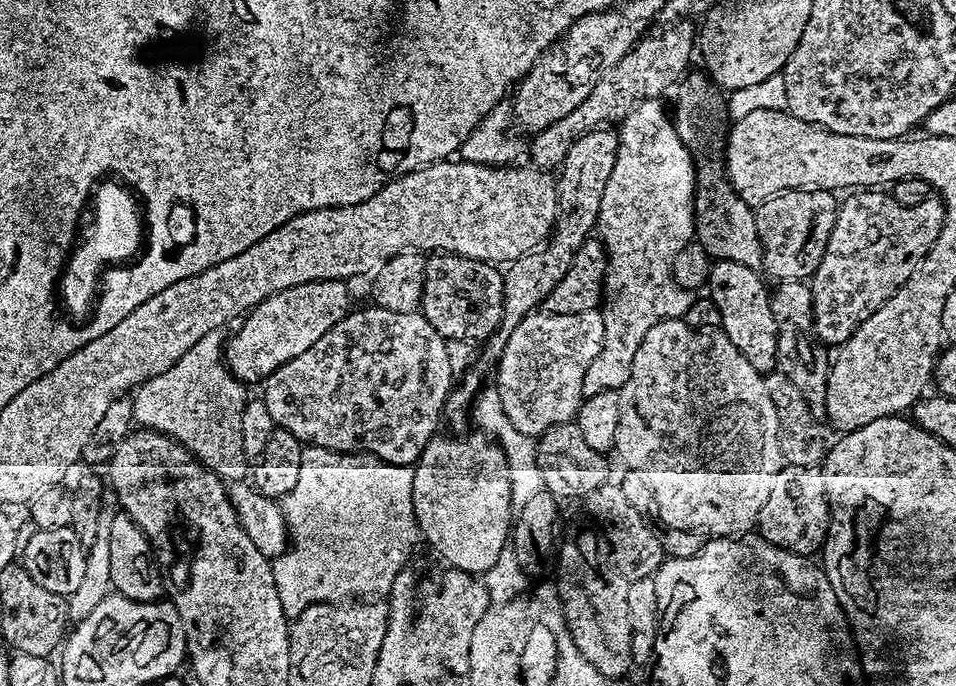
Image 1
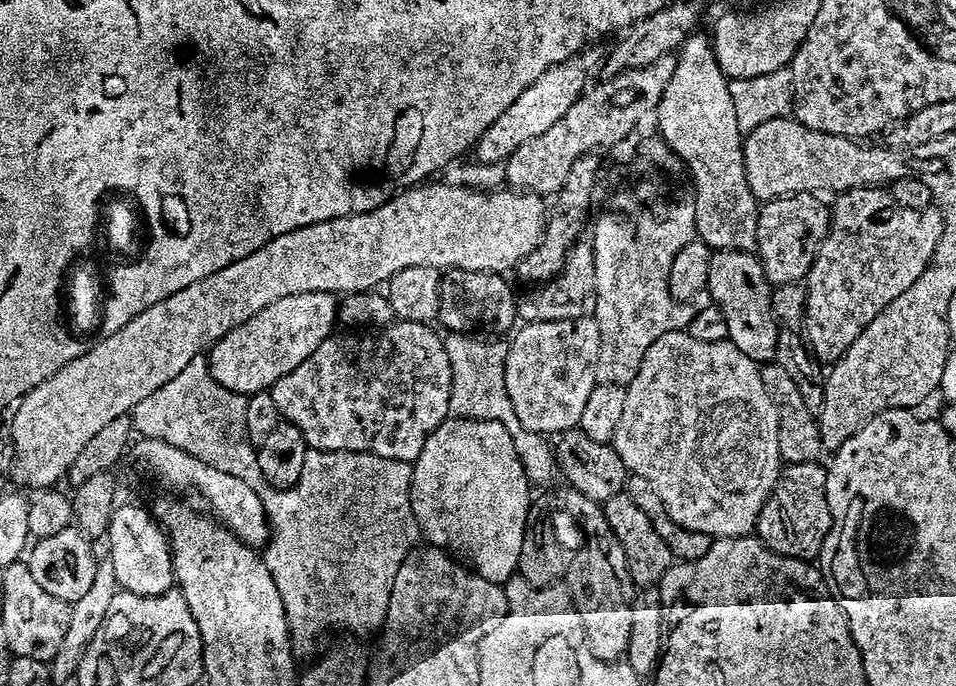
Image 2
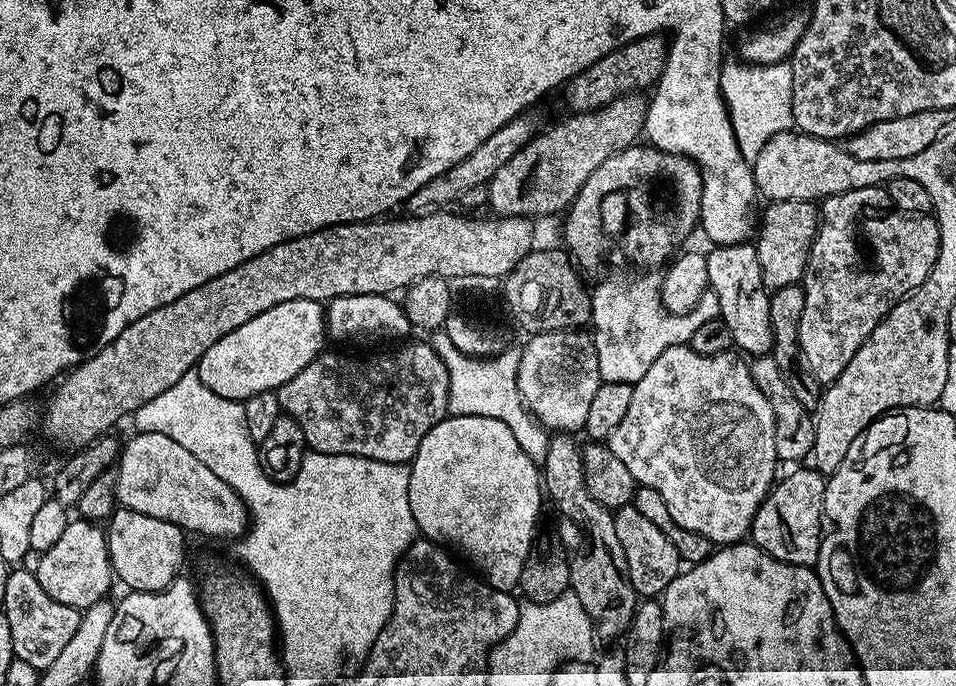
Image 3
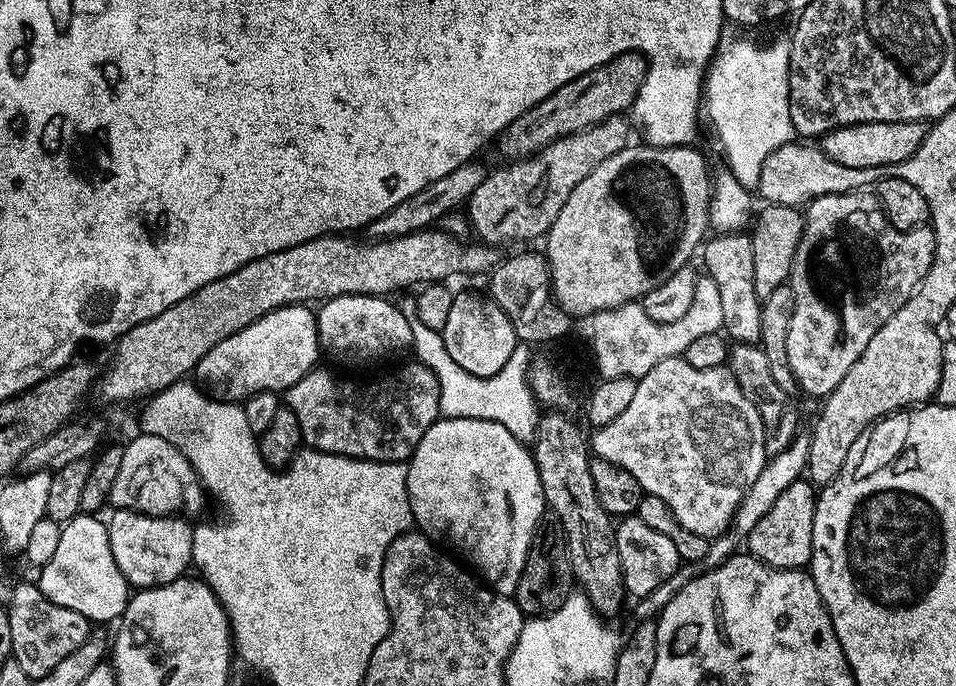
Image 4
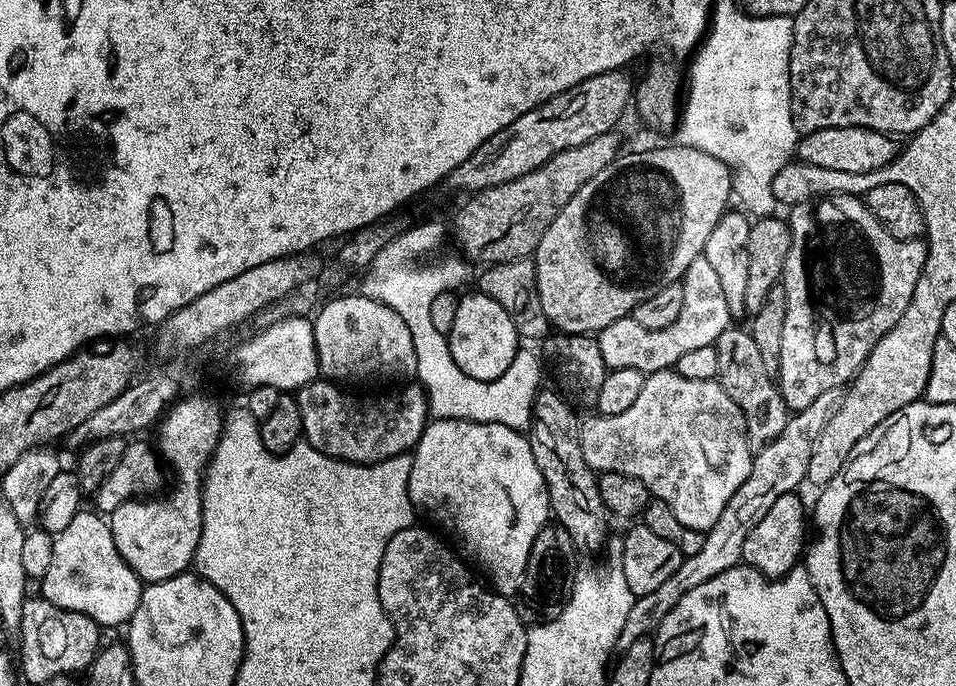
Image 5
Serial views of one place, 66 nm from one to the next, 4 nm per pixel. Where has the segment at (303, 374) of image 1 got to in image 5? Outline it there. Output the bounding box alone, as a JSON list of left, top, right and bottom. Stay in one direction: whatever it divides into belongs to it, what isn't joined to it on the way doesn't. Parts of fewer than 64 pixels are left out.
[295,378,430,464]

